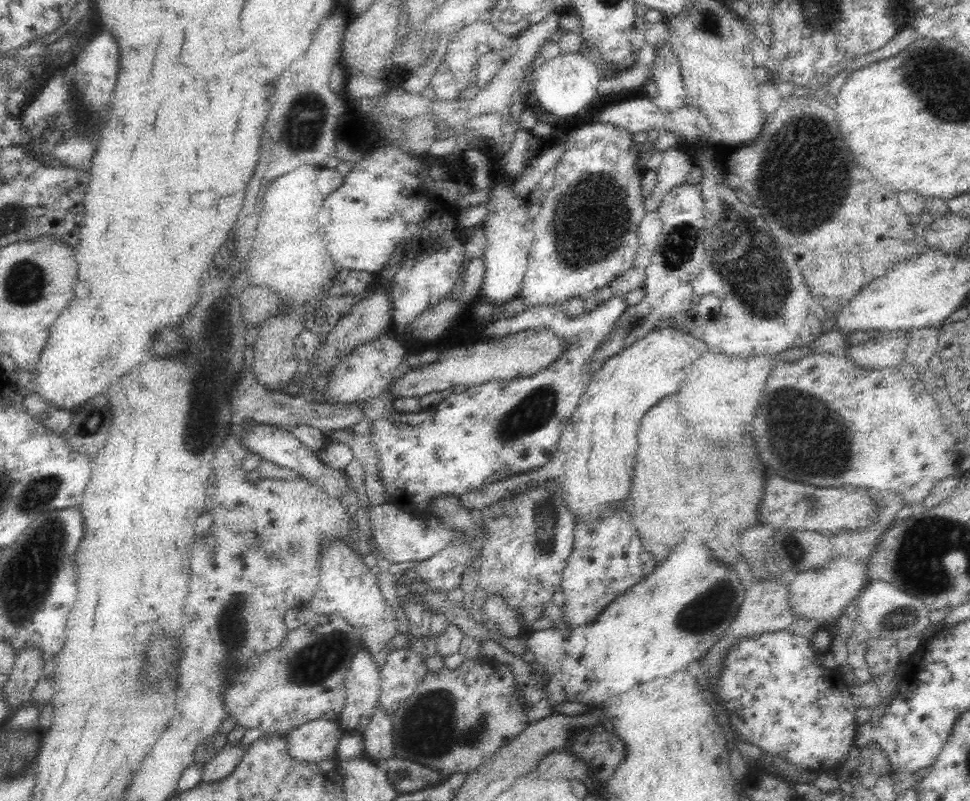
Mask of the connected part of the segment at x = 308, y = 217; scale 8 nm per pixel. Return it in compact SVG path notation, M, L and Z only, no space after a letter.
M303 164L298 166L296 170L282 175L280 178L275 178L270 183L270 186L266 189L266 196L264 196L264 204L262 205L264 206L264 212L262 212L260 222L256 226L255 236L258 236L258 238L254 240L254 250L252 250L250 258L247 258L247 273L250 282L252 282L254 286L268 286L268 288L272 288L286 307L290 302L303 306L306 301L314 297L318 298L318 296L322 296L322 293L326 291L326 284L328 284L330 276L336 272L336 270L334 270L334 262L332 262L332 258L330 258L330 254L328 254L328 250L326 250L326 244L322 242L320 226L318 226L318 220L316 220L316 216L318 216L318 212L320 212L320 208L322 208L322 202L324 202L324 196L320 194L320 190L318 190L318 186L316 186L316 174L318 174L318 168L316 168L316 166Z

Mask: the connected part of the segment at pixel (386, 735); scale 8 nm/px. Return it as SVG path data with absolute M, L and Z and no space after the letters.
M378 704L367 725L359 730L359 733L363 735L364 752L367 758L375 762L383 762L396 756L392 731L391 716Z

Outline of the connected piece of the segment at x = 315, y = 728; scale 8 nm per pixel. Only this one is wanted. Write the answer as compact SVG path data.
M335 718L310 720L287 733L288 756L300 762L322 762L335 757L337 746L347 730Z

